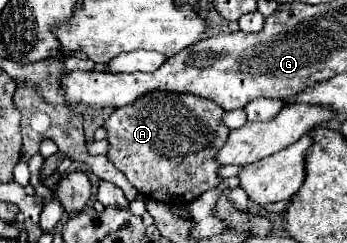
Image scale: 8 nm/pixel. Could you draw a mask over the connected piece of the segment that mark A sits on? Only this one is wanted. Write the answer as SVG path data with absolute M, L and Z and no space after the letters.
M155 90L155 92L149 92L145 94L143 98L137 98L133 104L127 104L127 106L121 106L117 108L103 124L103 128L107 130L107 142L109 142L109 150L107 150L107 158L127 176L127 180L137 188L139 194L147 196L147 198L153 198L157 202L163 202L163 204L189 204L193 202L197 196L201 196L203 192L215 188L221 178L217 176L217 170L219 170L219 164L215 162L215 154L221 150L221 146L227 142L227 136L229 136L229 130L227 126L223 126L223 116L225 110L221 110L219 106L215 106L215 102L207 100L207 98L199 98L195 94L175 94L175 92L161 92L161 90Z

